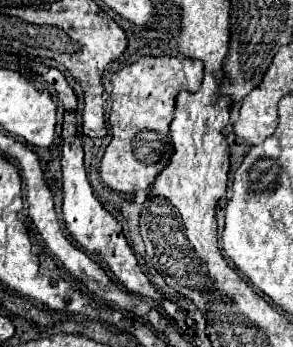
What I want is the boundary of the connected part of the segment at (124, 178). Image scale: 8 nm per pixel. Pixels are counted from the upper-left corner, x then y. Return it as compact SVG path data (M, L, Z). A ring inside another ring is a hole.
M144 56L134 64L124 66L112 74L112 104L114 118L110 118L112 140L100 162L100 176L106 186L116 192L136 192L150 188L158 170L162 170L170 156L168 126L172 122L176 96L180 90L196 92L204 78L204 66L192 58L154 58Z

